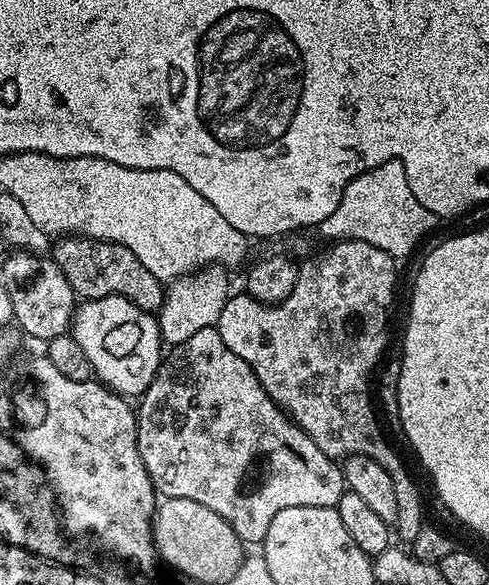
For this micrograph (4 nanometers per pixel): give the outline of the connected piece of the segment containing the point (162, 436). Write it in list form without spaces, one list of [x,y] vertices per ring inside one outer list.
[[[217,327],[200,329],[198,333],[188,337],[180,345],[170,347],[165,352],[162,364],[158,366],[158,372],[154,374],[154,379],[148,385],[148,389],[142,392],[140,402],[136,407],[136,418],[138,421],[138,448],[140,457],[144,461],[144,469],[148,469],[148,477],[152,481],[155,492],[159,496],[170,498],[187,498],[191,501],[198,501],[210,509],[214,509],[220,517],[224,517],[228,524],[236,531],[239,538],[246,545],[261,544],[268,533],[268,525],[272,525],[272,517],[280,513],[280,509],[292,509],[293,507],[332,507],[337,508],[340,497],[348,490],[346,479],[342,476],[341,466],[326,456],[328,453],[326,447],[316,445],[304,429],[300,429],[294,424],[294,420],[286,414],[283,408],[274,402],[274,398],[260,385],[256,373],[220,337]]]

